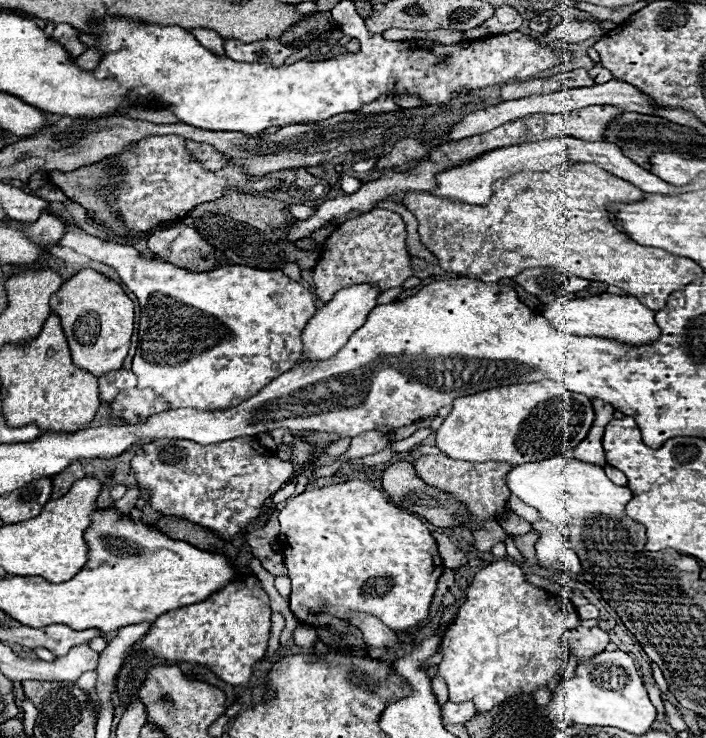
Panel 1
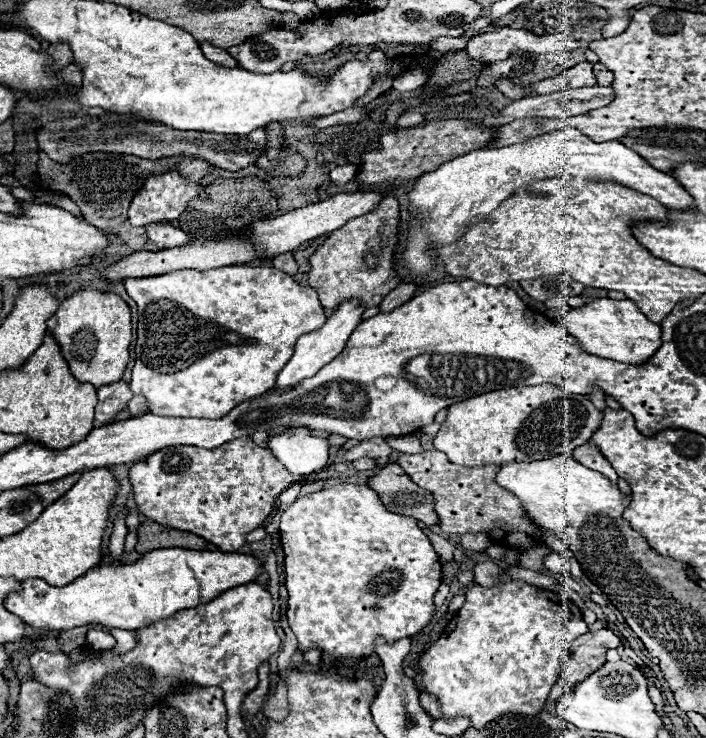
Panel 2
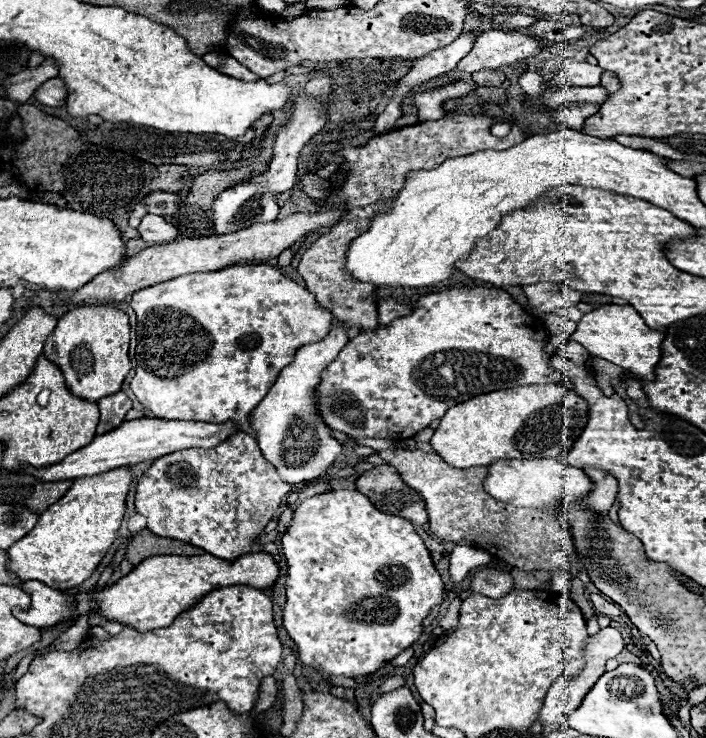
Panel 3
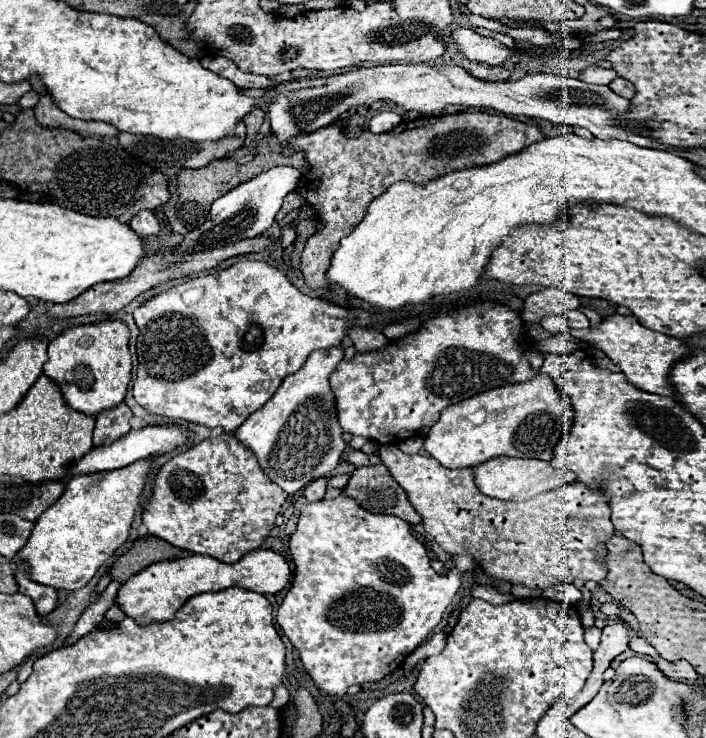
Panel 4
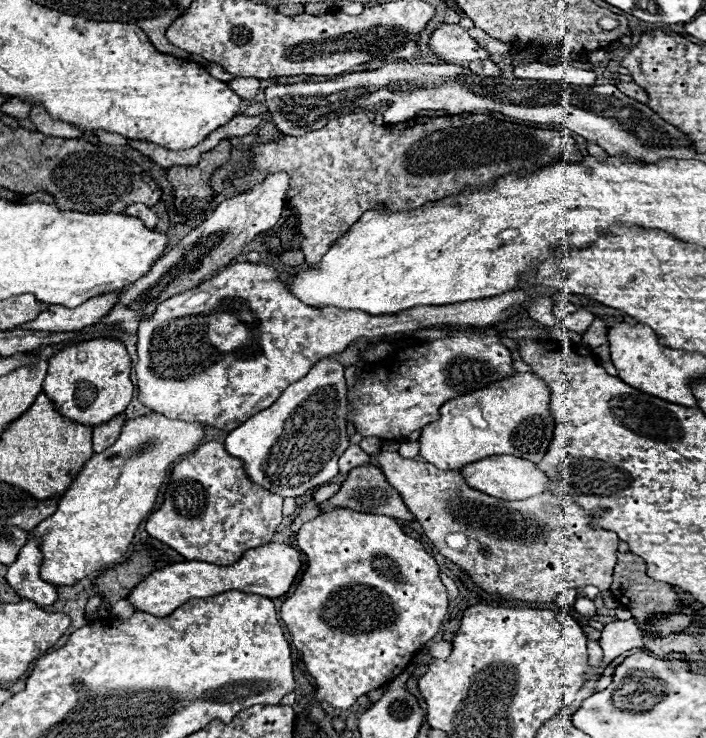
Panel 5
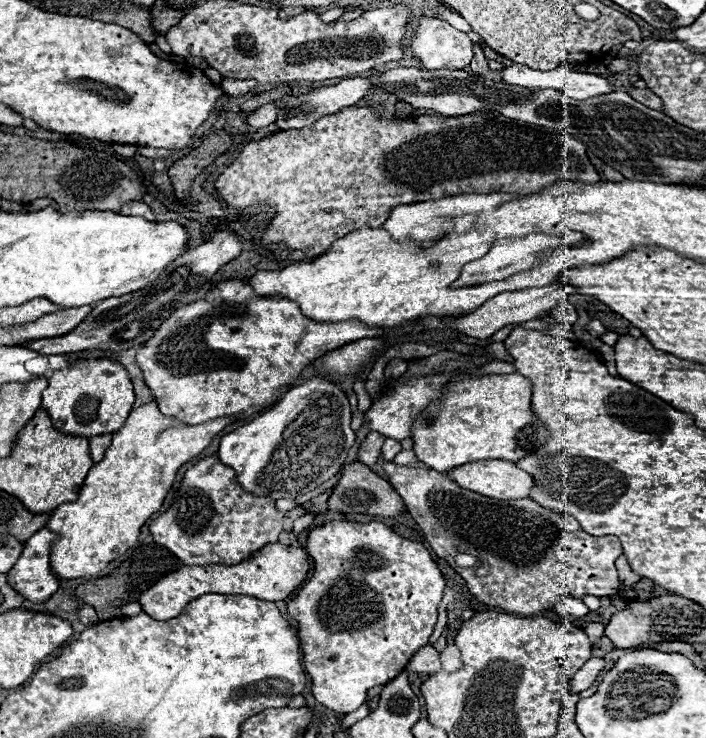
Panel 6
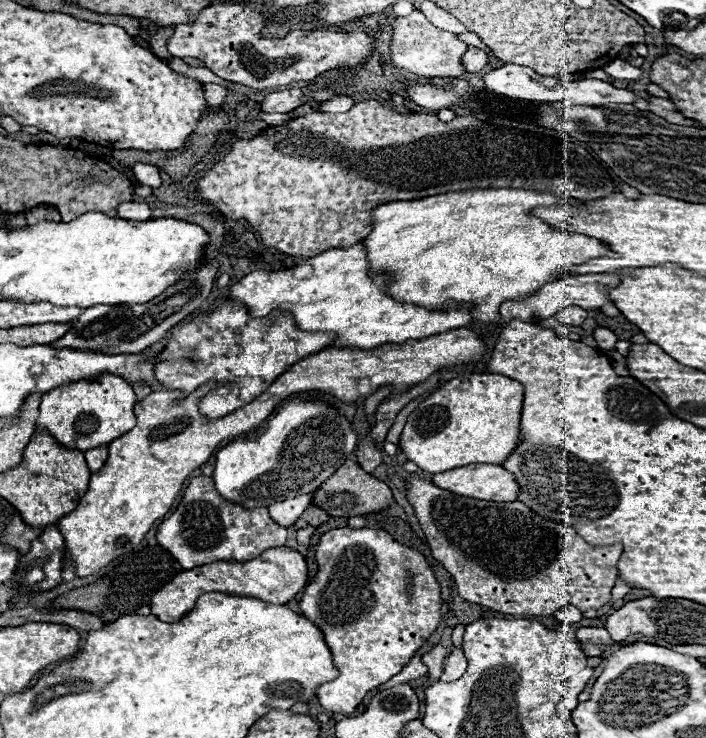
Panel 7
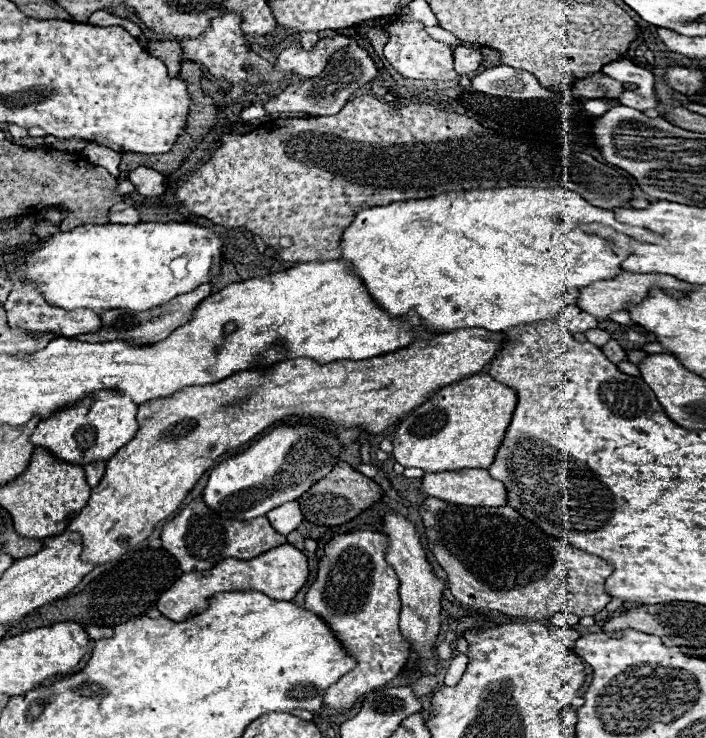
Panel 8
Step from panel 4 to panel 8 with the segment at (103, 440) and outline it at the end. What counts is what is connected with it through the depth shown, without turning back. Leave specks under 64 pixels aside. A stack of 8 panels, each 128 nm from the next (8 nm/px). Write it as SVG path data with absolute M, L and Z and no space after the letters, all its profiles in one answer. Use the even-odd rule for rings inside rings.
M94 462L94 464L86 466L84 470L86 470L86 482L88 482L88 486L90 486L90 488L96 488L98 482L102 480L102 476L104 476L106 462Z

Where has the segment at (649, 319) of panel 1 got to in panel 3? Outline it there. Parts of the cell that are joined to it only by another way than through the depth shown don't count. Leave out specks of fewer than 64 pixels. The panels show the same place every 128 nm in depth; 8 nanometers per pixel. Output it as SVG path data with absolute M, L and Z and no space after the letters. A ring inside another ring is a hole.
M606 304L606 306L600 306L598 310L584 314L572 338L580 342L590 354L612 362L646 382L654 380L654 370L662 358L664 334L658 330L650 330L632 306Z

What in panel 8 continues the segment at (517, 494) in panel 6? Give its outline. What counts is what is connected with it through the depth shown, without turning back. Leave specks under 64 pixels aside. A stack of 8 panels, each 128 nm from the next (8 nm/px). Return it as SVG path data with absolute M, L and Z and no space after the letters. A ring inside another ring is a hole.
M458 470L458 472L426 472L420 492L456 506L488 506L506 504L506 488L490 478L488 470Z

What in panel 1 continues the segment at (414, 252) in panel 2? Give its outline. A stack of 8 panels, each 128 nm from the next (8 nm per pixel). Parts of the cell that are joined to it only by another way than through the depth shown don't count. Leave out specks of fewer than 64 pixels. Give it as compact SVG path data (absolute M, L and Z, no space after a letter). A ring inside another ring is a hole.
M558 136L558 138L548 138L548 140L538 140L538 142L528 142L528 144L516 144L516 146L504 146L496 148L490 152L484 152L476 156L474 160L468 160L460 166L452 166L440 174L436 174L438 186L430 192L432 196L438 198L450 198L456 202L472 204L472 206L486 206L488 200L494 196L494 182L510 178L522 170L532 170L532 172L546 172L552 170L554 166L560 166L562 162L584 162L584 164L596 164L602 170L608 170L610 174L638 186L640 190L648 194L668 194L676 196L682 194L684 188L672 186L664 182L662 178L654 176L652 172L640 168L636 162L632 162L620 146L614 146L612 142L584 142L574 136Z

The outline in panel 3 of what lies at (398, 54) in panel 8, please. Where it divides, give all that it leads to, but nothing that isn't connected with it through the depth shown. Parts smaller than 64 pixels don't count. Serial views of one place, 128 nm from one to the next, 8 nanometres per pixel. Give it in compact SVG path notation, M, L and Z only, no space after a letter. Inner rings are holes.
M486 30L476 36L474 48L458 62L458 68L470 74L480 68L504 68L536 56L540 50L542 46L534 36L526 36L522 32Z

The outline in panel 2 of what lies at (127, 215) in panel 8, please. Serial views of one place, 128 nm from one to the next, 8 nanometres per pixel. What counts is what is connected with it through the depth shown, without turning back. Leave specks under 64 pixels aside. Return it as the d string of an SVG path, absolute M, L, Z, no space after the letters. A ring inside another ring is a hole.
M162 222L146 224L146 234L148 234L148 240L152 240L160 250L184 246L184 244L190 242L190 238L180 228L174 228L174 226L162 224Z

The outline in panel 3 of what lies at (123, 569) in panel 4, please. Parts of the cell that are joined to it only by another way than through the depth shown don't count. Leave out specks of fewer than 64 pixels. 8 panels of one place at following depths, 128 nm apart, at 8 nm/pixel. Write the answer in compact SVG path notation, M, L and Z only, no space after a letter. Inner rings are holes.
M142 530L140 534L136 534L126 550L126 558L132 566L140 564L142 560L150 558L150 556L166 556L166 554L176 554L176 556L200 556L205 551L186 544L186 542L178 542L172 538L162 538L156 536L150 530Z

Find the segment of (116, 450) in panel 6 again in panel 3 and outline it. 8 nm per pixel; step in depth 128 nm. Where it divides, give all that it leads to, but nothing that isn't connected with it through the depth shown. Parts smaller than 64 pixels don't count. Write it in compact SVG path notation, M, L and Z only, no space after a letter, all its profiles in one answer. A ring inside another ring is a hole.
M130 468L110 470L106 474L96 474L94 478L76 478L66 496L42 512L36 526L8 550L10 570L14 570L22 582L38 580L58 590L80 586L92 576L118 538L130 484Z

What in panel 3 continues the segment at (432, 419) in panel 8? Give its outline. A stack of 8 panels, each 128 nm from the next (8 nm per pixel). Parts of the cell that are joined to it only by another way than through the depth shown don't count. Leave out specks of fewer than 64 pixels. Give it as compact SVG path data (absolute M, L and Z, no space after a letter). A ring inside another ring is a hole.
M530 384L496 390L452 406L430 444L454 468L488 466L496 460L560 458L584 430L588 406L562 384Z

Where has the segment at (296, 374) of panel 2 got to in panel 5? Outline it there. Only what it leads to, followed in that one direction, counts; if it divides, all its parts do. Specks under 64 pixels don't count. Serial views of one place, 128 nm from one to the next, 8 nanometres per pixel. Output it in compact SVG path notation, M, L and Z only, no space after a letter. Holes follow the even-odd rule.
M324 358L318 360L304 378L288 386L270 408L254 414L230 432L224 448L230 456L242 460L254 484L282 498L298 498L338 476L338 458L350 446L346 414L344 366L332 358Z

